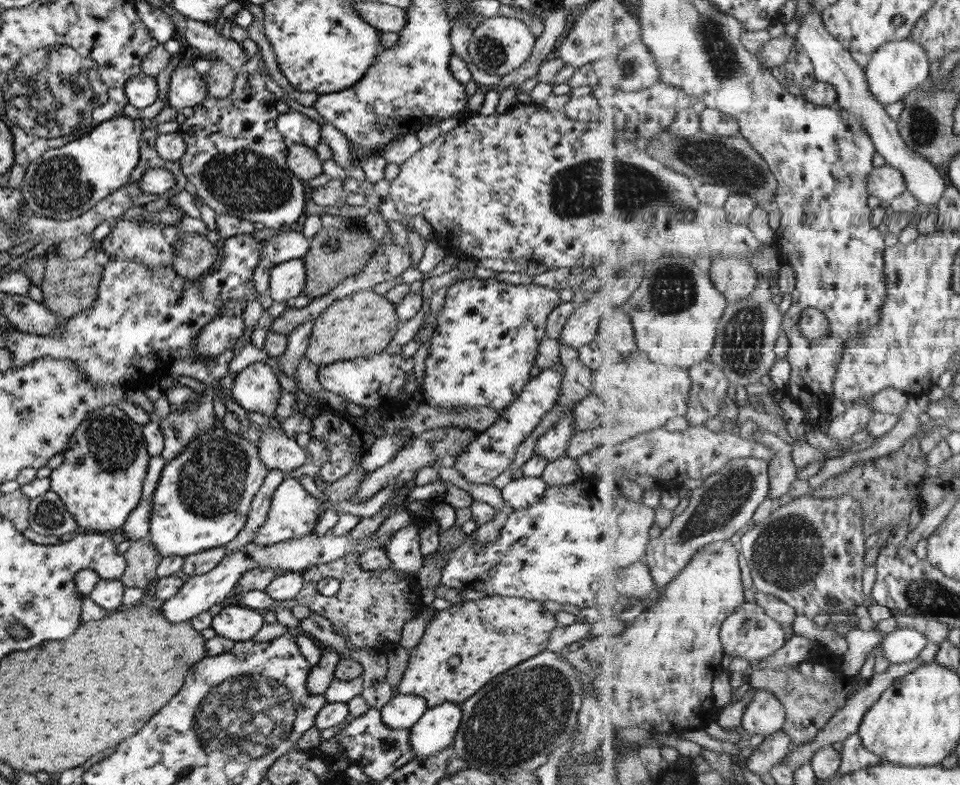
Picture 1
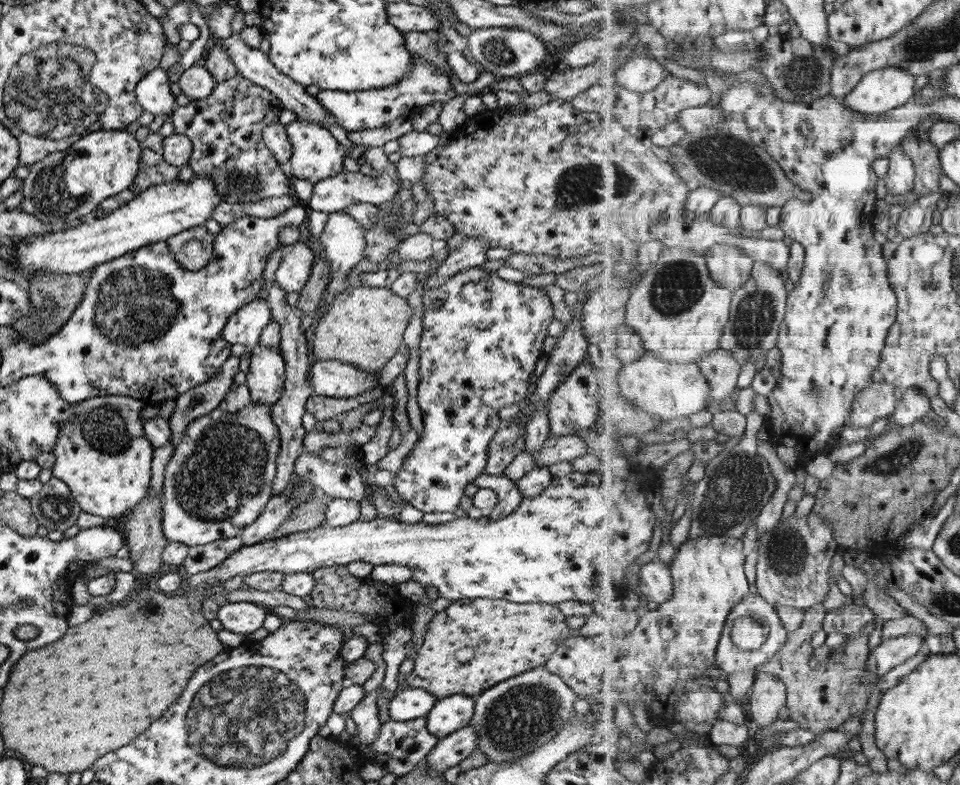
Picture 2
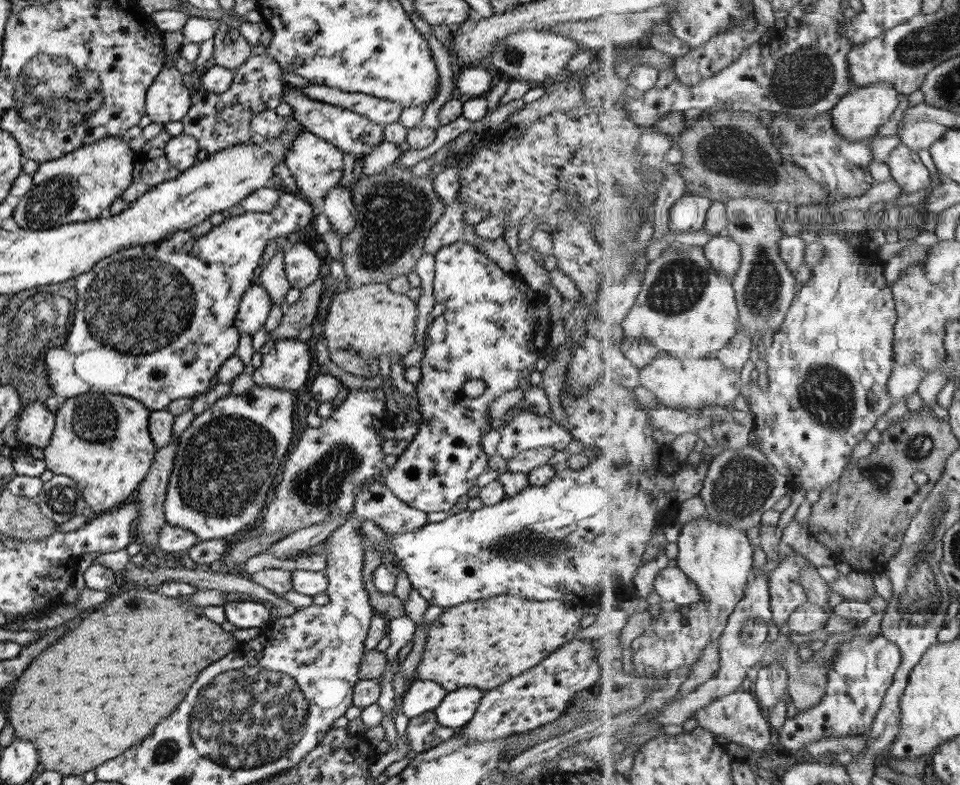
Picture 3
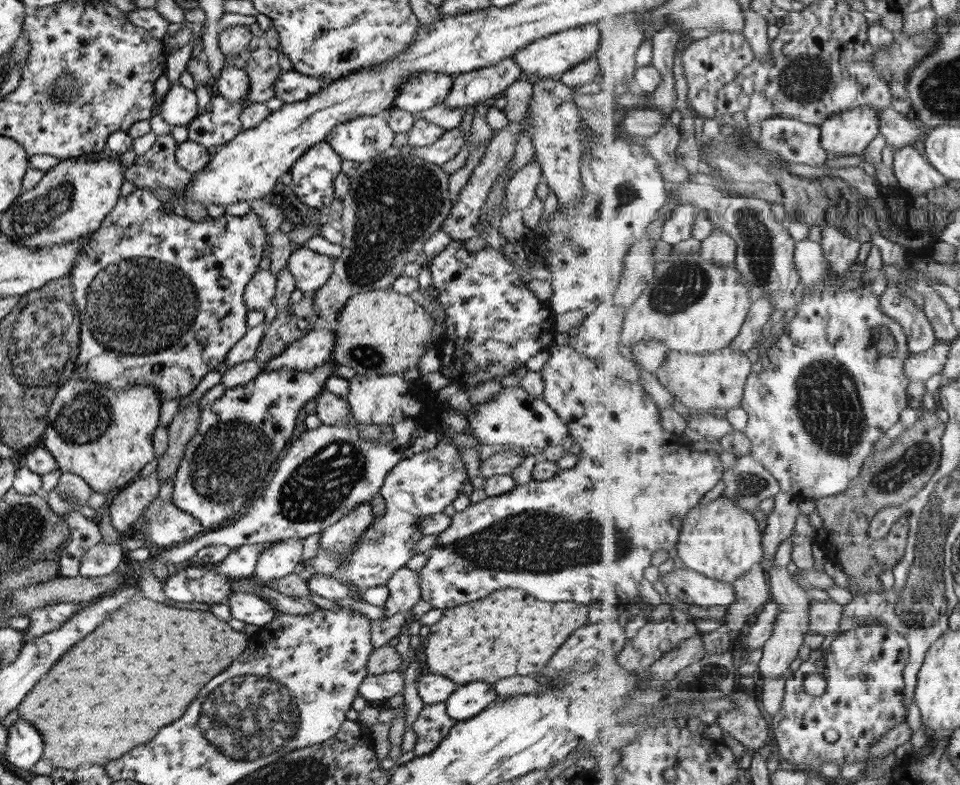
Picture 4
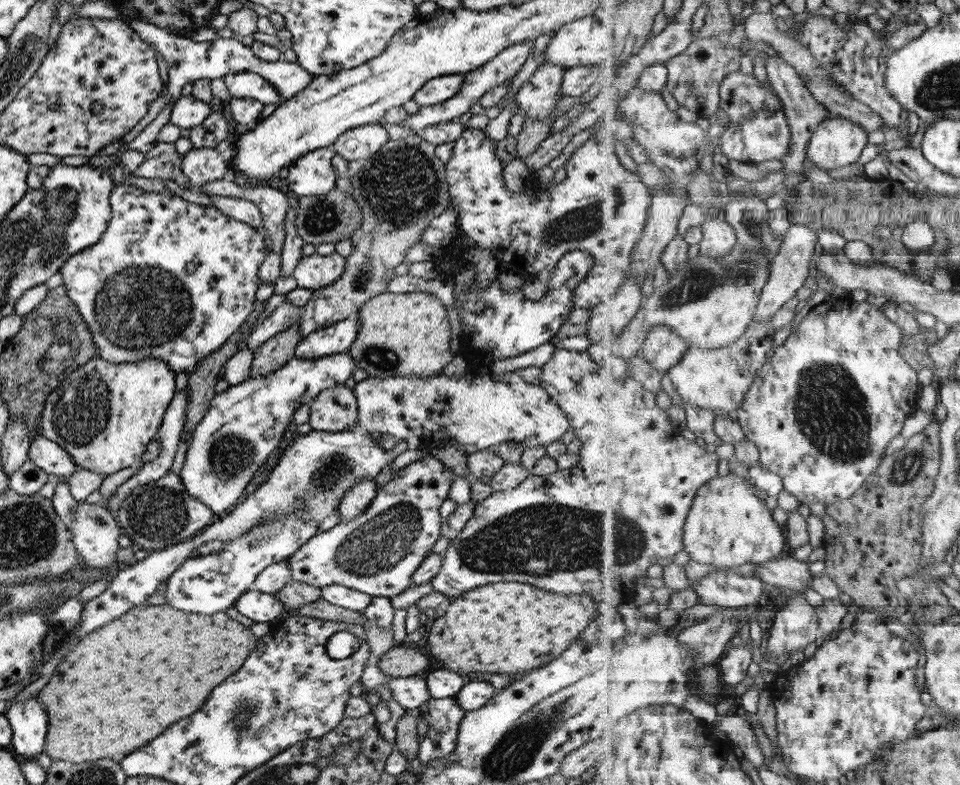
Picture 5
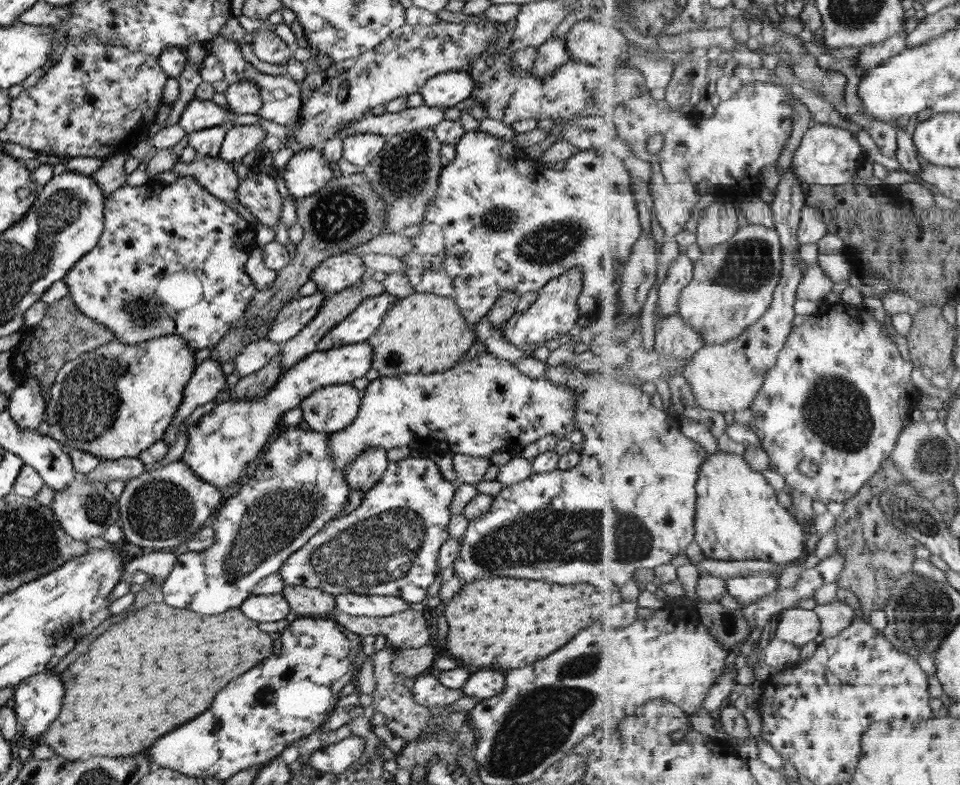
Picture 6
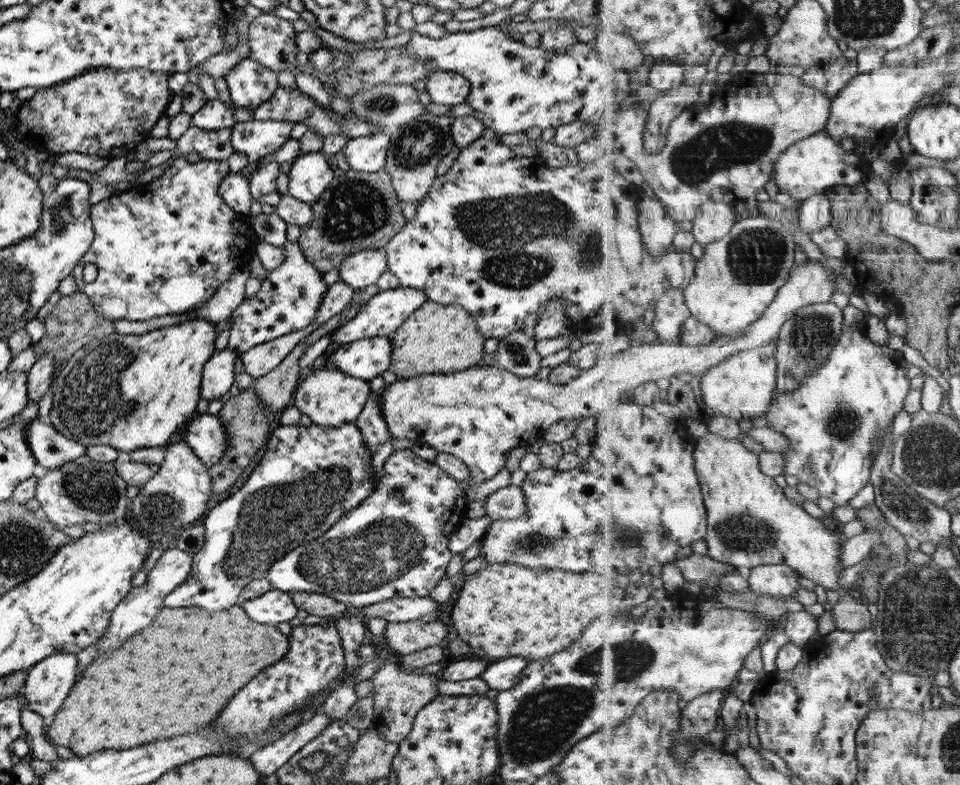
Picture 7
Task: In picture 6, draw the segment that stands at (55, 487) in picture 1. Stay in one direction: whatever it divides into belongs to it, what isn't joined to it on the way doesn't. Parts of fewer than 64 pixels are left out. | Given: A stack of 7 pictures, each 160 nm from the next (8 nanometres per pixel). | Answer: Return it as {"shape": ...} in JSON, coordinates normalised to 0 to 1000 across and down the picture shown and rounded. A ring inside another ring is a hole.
{"shape":[[[173,425],[139,441],[114,434],[70,460],[47,499],[46,536],[50,540],[49,554],[72,573],[86,573],[107,587],[143,581],[160,563],[169,561],[189,512],[193,488],[204,468],[201,461],[203,448],[203,445],[195,442],[188,428]]]}

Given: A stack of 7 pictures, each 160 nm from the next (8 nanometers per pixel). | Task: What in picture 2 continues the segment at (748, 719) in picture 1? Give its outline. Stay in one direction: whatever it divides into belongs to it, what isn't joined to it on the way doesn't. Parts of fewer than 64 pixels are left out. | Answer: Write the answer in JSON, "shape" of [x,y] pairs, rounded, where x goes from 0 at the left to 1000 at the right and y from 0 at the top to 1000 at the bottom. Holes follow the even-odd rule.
{"shape":[[[791,852],[781,885],[781,918],[786,926],[799,926],[811,917],[814,902],[821,893],[820,873],[811,861]]]}

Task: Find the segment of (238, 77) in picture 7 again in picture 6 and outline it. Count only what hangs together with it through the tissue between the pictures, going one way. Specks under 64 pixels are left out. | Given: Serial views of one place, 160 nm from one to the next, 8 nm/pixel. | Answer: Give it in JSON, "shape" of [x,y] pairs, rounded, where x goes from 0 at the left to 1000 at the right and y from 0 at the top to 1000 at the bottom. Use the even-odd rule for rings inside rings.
{"shape":[[[248,103],[238,108],[232,122],[236,138],[245,146],[269,145],[273,132],[270,113],[264,103]]]}

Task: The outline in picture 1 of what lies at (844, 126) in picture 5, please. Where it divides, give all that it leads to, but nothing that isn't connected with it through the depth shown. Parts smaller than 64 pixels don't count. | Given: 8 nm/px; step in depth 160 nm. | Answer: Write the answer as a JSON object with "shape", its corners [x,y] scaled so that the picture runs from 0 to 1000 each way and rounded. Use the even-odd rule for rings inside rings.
{"shape":[[[949,46],[941,51],[924,54],[923,57],[916,60],[905,75],[901,88],[905,115],[914,125],[914,130],[922,135],[939,130],[943,122],[947,121],[947,117],[957,112],[968,99],[970,78],[966,71],[965,61]]]}

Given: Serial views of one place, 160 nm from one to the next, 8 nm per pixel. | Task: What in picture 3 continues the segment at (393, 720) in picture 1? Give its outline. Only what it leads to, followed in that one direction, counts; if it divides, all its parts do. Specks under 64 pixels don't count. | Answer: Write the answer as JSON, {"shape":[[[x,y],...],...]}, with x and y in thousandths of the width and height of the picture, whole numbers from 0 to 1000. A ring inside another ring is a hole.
{"shape":[[[451,868],[426,869],[418,888],[418,910],[425,916],[436,912],[436,908],[451,904],[464,887],[464,878],[459,878]]]}

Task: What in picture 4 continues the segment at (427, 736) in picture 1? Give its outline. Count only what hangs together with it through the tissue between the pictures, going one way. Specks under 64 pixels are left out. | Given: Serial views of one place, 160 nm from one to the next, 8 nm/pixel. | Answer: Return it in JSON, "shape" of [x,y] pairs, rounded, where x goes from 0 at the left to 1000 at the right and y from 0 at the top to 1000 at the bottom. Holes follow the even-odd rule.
{"shape":[[[500,868],[489,869],[475,876],[463,892],[464,910],[475,918],[486,917],[518,889],[515,874]]]}

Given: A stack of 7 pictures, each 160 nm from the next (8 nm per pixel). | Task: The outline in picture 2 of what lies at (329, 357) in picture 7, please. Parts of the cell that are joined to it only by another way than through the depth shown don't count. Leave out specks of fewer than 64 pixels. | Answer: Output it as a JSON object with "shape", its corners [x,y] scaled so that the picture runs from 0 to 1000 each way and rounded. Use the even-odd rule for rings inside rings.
{"shape":[[[260,512],[239,527],[222,521],[218,527],[198,538],[190,562],[181,569],[171,596],[168,675],[172,689],[189,690],[199,697],[228,687],[249,683],[261,668],[281,636],[281,617],[286,604],[289,577],[292,572],[290,548],[281,534],[281,516]]]}

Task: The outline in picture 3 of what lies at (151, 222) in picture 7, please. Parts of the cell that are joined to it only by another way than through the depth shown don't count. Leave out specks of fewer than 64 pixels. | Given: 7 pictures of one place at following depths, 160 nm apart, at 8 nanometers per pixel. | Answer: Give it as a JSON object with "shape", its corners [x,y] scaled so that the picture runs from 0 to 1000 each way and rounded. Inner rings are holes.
{"shape":[[[294,242],[289,259],[286,259],[286,264],[278,271],[257,270],[251,273],[251,275],[242,275],[232,279],[231,284],[225,288],[222,287],[218,296],[215,296],[211,301],[206,301],[206,303],[200,301],[195,293],[186,297],[182,296],[181,301],[173,302],[169,308],[161,307],[155,311],[129,316],[128,318],[120,321],[120,324],[114,325],[111,329],[103,331],[103,334],[98,336],[91,346],[82,349],[76,355],[79,383],[74,406],[74,418],[72,418],[72,423],[70,424],[68,438],[61,441],[61,443],[48,446],[45,454],[52,497],[54,497],[57,504],[63,504],[63,510],[76,507],[77,504],[82,504],[95,497],[134,504],[144,510],[156,524],[172,521],[174,515],[176,515],[178,510],[182,510],[182,507],[202,506],[203,503],[213,501],[218,489],[218,484],[224,479],[228,468],[236,456],[246,450],[250,428],[247,419],[242,415],[243,406],[250,380],[253,377],[255,369],[263,363],[264,344],[266,344],[271,335],[276,311],[290,301],[300,299],[303,298],[303,296],[314,293],[319,285],[326,282],[326,276],[327,274],[322,259],[314,254],[313,250]],[[97,448],[114,448],[114,451],[120,451],[122,464],[124,464],[124,466],[122,466],[124,471],[93,471],[93,474],[80,471],[80,466],[89,466],[89,464],[93,464],[95,459],[99,459],[99,456],[93,456],[93,454],[99,454]]]}

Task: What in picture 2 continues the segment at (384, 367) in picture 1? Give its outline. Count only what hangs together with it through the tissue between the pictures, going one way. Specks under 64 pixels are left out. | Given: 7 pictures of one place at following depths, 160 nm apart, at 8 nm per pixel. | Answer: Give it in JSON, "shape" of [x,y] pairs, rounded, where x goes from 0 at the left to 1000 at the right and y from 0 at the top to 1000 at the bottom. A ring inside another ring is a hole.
{"shape":[[[330,459],[323,468],[321,485],[326,503],[366,507],[394,492],[394,474],[383,475],[352,459]]]}

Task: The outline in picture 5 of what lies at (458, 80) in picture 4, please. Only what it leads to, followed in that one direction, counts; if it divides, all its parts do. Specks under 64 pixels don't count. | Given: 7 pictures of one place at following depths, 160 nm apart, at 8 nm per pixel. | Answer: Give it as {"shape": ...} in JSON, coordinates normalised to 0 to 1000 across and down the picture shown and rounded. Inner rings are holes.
{"shape":[[[555,51],[544,54],[543,56],[535,56],[530,61],[525,61],[515,74],[507,78],[503,84],[495,87],[483,96],[482,107],[478,112],[478,117],[474,122],[470,122],[468,127],[464,127],[460,132],[453,132],[449,136],[439,136],[432,145],[425,145],[422,154],[418,157],[418,162],[423,162],[426,166],[430,166],[432,171],[436,169],[441,163],[449,161],[449,158],[466,157],[471,154],[473,150],[480,148],[480,145],[488,141],[488,139],[503,122],[506,117],[509,117],[511,112],[516,112],[524,106],[528,106],[532,98],[539,94],[545,84],[545,80],[553,66]]]}

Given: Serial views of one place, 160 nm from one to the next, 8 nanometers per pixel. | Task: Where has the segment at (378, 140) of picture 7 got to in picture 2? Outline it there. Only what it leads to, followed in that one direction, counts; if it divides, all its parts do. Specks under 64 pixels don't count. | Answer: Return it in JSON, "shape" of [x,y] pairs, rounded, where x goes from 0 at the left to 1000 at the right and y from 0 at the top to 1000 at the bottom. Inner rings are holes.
{"shape":[[[239,45],[236,48],[230,50],[229,56],[231,56],[231,61],[235,64],[239,76],[245,83],[247,96],[261,102],[261,106],[276,115],[278,121],[283,121],[285,125],[289,125],[294,139],[307,145],[307,153],[314,153],[314,155],[320,155],[320,158],[328,158],[328,161],[332,161],[332,163],[340,163],[341,159],[353,161],[349,157],[349,150],[332,134],[329,124],[322,122],[319,118],[318,111],[309,108],[307,102],[301,101],[301,98],[286,88],[276,68],[270,65],[270,62],[259,61],[248,45]]]}

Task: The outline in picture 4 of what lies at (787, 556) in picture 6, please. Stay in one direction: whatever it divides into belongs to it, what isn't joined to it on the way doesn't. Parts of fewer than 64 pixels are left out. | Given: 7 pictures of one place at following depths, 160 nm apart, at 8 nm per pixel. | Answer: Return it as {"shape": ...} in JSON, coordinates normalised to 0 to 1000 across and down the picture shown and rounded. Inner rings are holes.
{"shape":[[[752,631],[735,643],[726,643],[713,662],[705,696],[706,711],[715,725],[764,745],[797,711],[796,680],[790,665],[782,652]]]}

